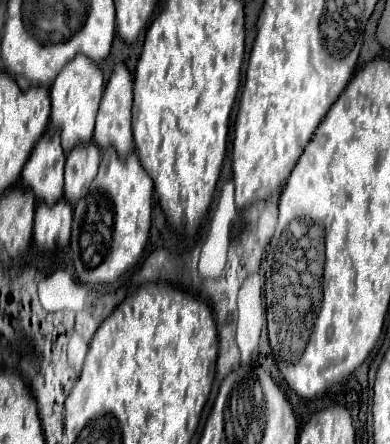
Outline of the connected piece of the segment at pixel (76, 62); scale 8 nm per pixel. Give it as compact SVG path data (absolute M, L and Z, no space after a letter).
M76 55L76 59L72 59L72 63L68 63L68 67L64 67L64 71L60 71L60 75L54 79L50 87L50 97L52 97L50 127L62 129L60 139L62 139L64 153L68 153L76 143L92 141L94 119L104 89L102 85L104 85L104 75L100 67L92 63L92 59L84 59L84 55Z

